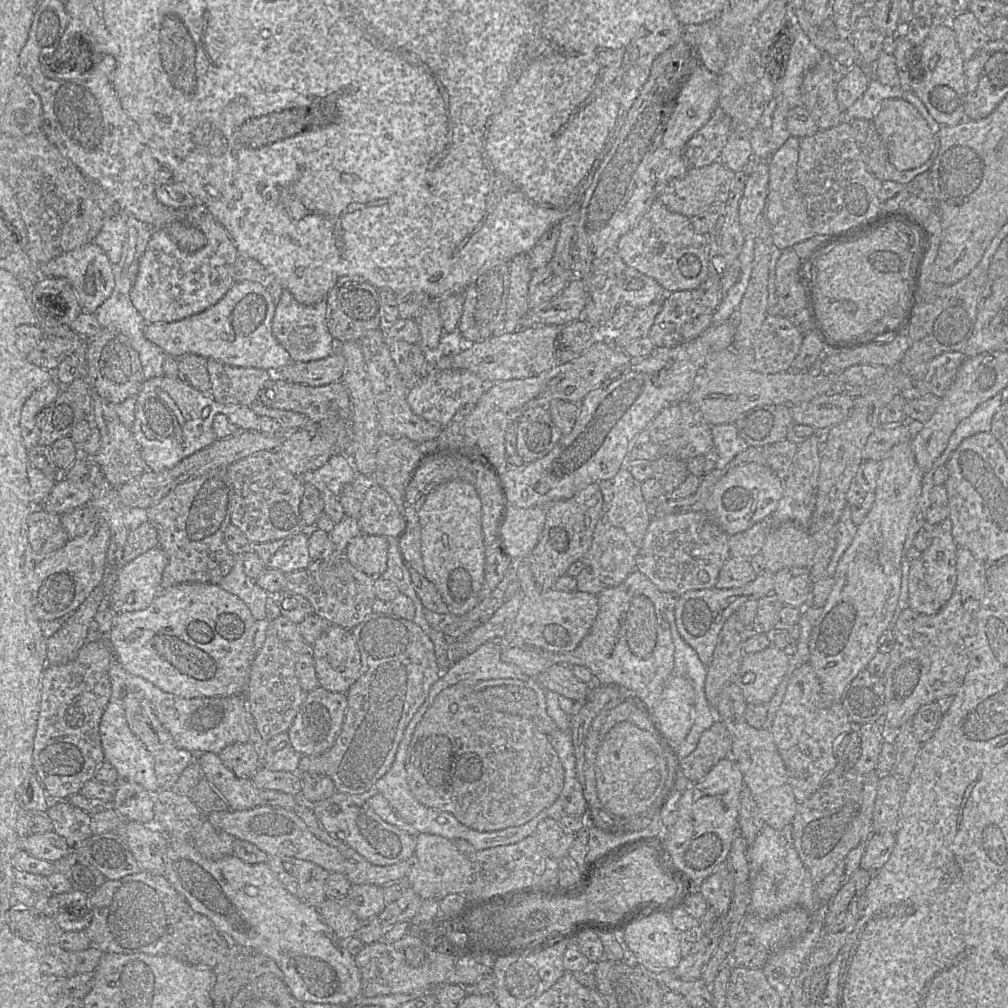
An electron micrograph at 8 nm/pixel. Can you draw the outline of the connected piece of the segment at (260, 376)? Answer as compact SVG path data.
M207 359L211 390L209 395L224 405L250 406L259 391L274 377L270 371L253 367L236 367L222 361Z

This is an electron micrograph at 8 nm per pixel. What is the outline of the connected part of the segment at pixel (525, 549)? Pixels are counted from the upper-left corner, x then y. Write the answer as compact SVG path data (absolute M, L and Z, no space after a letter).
M510 505L502 527L502 538L511 560L525 560L539 542L545 525L543 507Z

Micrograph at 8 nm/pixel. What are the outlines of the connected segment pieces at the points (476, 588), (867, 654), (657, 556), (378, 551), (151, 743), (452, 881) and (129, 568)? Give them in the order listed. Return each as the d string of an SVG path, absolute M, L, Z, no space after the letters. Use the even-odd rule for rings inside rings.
M460 479L435 487L418 510L424 576L432 582L448 612L464 615L479 602L485 578L485 546L481 526L481 501L475 487Z
M909 440L895 445L879 462L879 474L871 509L860 525L850 546L841 556L834 574L834 584L829 597L816 620L809 638L809 663L820 682L828 702L841 702L851 681L866 668L878 652L881 635L890 629L890 622L898 604L901 586L901 559L908 527L922 490L924 473L918 467Z
M705 511L654 514L636 557L636 570L646 575L661 592L679 595L713 588L728 558L729 535Z
M360 533L350 540L346 558L361 571L379 578L387 568L388 547L388 537Z
M125 689L123 706L129 728L154 758L154 769L160 789L173 789L181 773L195 759L195 754L176 745L141 691Z
M428 833L415 834L415 840L415 852L406 880L423 900L441 900L449 894L462 894L471 889L472 861L455 847L452 840Z
M157 546L122 565L108 599L111 609L119 614L149 606L162 590L162 573L167 562L166 554Z

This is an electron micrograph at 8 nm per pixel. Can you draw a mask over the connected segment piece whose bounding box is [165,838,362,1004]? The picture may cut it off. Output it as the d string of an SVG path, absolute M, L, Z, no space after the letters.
M169 838L165 856L165 877L197 913L206 916L238 944L273 959L292 995L303 1003L343 1004L361 994L361 975L345 942L322 920L319 910L290 893L275 877L267 863L249 864L234 854L220 860L201 855L192 841Z

